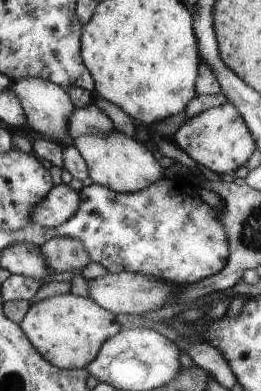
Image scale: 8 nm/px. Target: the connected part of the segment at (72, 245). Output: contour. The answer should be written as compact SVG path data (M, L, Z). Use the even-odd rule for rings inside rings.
M54 237L40 247L53 273L81 271L90 263L90 254L82 241L74 237Z

